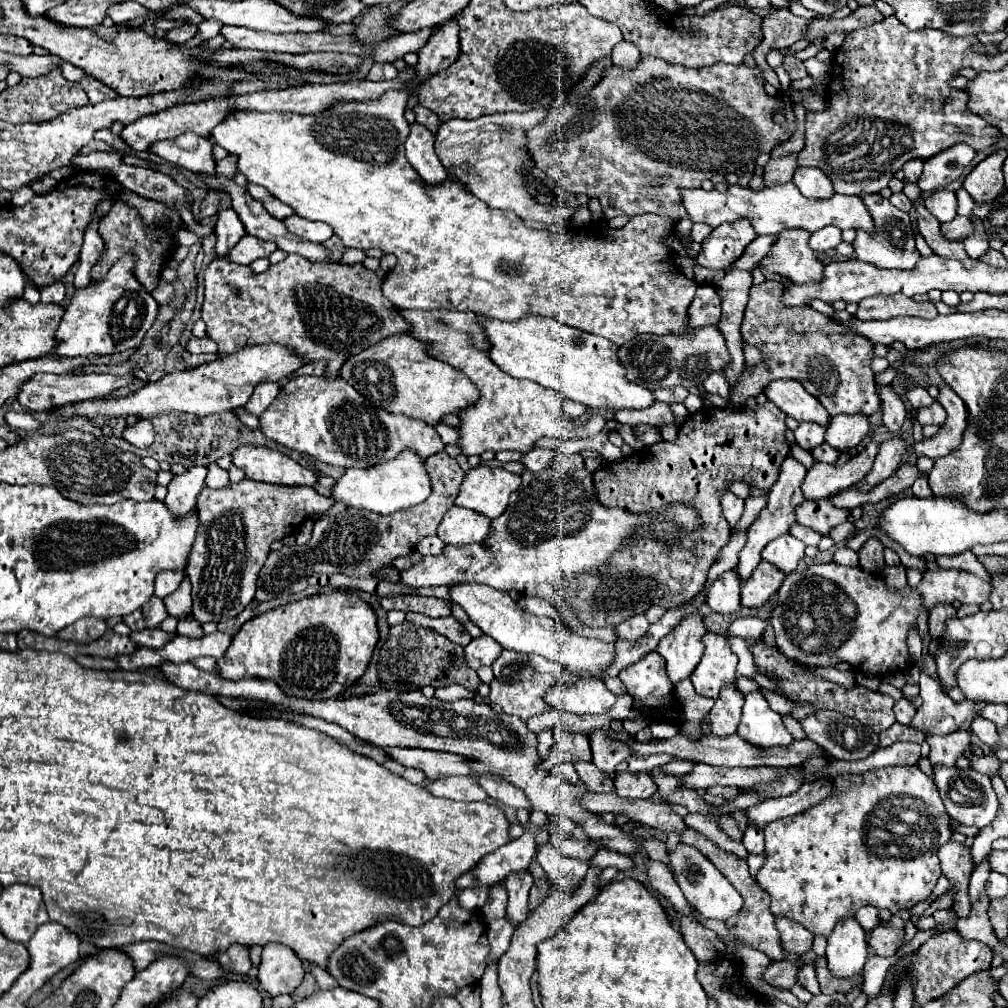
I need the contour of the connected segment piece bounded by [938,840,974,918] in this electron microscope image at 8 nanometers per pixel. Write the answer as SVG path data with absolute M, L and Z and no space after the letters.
M946 842L938 850L938 858L942 864L942 874L946 874L952 882L952 888L956 888L956 898L954 898L954 908L960 918L968 916L970 912L970 900L968 900L968 880L972 872L972 856L970 848L966 848L960 842Z

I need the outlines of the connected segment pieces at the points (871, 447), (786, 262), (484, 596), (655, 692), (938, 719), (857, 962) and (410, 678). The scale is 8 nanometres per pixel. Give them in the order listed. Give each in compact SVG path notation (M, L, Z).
M870 438L866 448L852 456L844 466L834 466L834 464L820 464L814 462L808 468L802 492L806 500L822 500L826 496L832 496L856 482L860 482L868 470L872 470L874 458L878 454L880 444Z
M804 230L780 232L776 246L772 246L772 254L768 254L760 266L790 278L794 284L820 282L824 276L824 264L810 250L808 238L810 234Z
M456 584L450 586L450 598L452 602L460 604L470 620L482 628L484 634L492 636L496 642L500 642L502 648L510 648L524 654L540 654L548 660L554 660L564 666L564 670L600 676L600 672L612 662L614 658L614 644L594 640L594 638L582 638L574 632L570 632L564 624L554 622L552 618L538 618L520 608L518 602L514 602L506 592L496 592L490 586L480 584Z
M658 652L646 654L636 664L620 670L618 676L624 682L626 690L630 694L636 694L636 698L640 698L648 706L666 706L668 694L672 694L674 690L664 670L664 658L660 658Z
M920 670L919 679L922 706L918 708L916 716L912 718L914 728L920 728L926 734L946 736L956 732L964 722L972 722L982 714L988 702L954 702L948 694L942 692L938 682L926 676Z
M854 916L842 918L832 934L828 936L826 946L826 960L832 974L838 978L850 978L852 974L860 972L868 958L868 944L866 932L858 924Z
M408 620L390 628L390 636L380 650L378 676L380 676L380 682L386 686L394 686L394 684L410 686L412 684L414 688L422 688L430 684L434 688L442 688L448 684L460 684L468 688L470 692L478 692L478 686L482 682L476 670L472 670L466 664L464 650L460 646L456 646L442 634L422 628L422 626L414 626Z

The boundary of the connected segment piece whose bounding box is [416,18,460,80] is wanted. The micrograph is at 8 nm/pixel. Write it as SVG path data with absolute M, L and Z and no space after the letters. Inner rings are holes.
M450 18L434 28L436 32L428 38L426 46L418 52L420 60L416 64L418 78L430 76L432 72L442 70L446 64L452 64L460 52L458 46L458 18Z

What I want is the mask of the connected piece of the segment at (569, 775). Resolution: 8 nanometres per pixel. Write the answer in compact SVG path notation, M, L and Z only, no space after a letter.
M568 762L554 766L554 768L550 770L550 774L558 776L560 780L564 780L564 782L568 782L568 784L576 784L576 782L578 782L578 774L576 774L576 768L574 768L572 764L568 764Z

